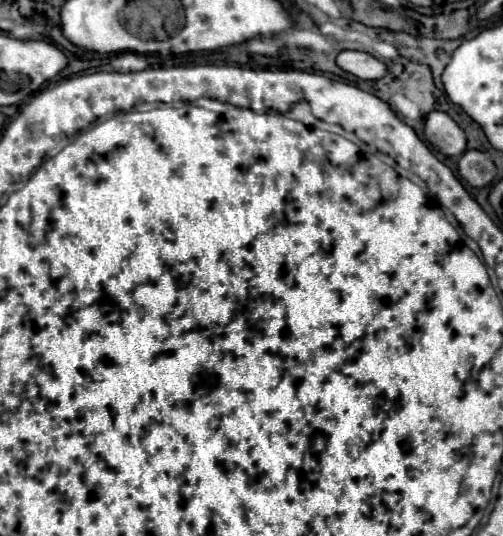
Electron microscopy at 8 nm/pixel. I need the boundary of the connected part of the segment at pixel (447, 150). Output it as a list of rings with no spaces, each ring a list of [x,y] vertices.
[[[430,112],[426,116],[426,140],[444,156],[458,156],[466,150],[464,130],[446,114]]]

